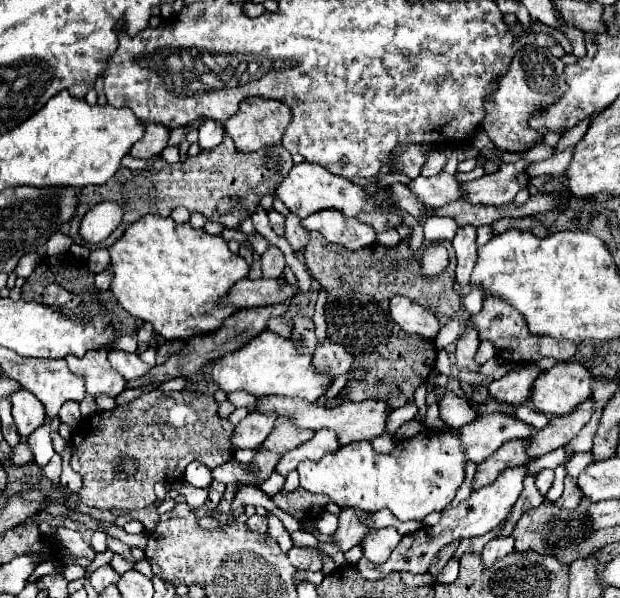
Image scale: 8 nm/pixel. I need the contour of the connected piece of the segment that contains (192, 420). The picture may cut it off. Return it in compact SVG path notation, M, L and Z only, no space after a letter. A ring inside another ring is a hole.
M154 388L128 404L84 418L70 438L70 466L82 476L78 502L98 510L142 510L156 501L154 484L180 478L188 462L200 460L210 470L228 462L234 454L230 444L234 426L218 418L216 408L212 396L186 390L164 394ZM126 456L138 460L136 476L128 478L114 466L116 458Z

